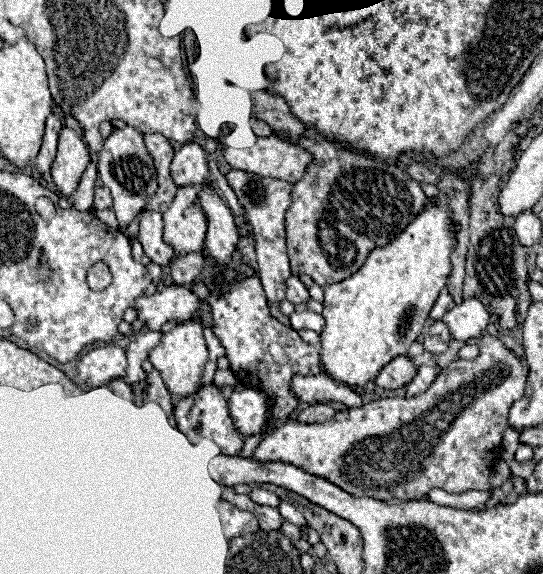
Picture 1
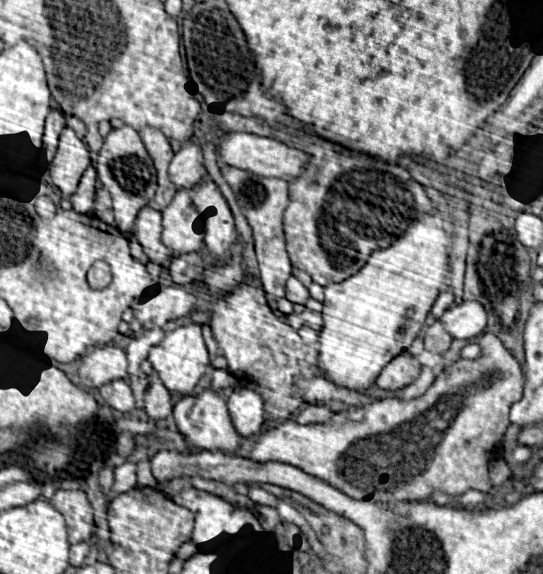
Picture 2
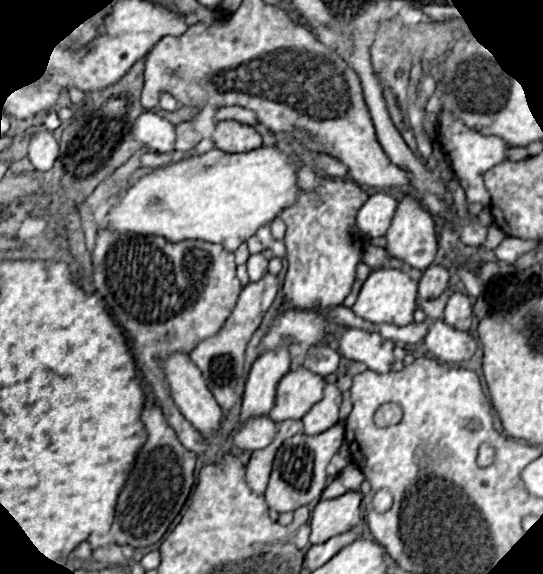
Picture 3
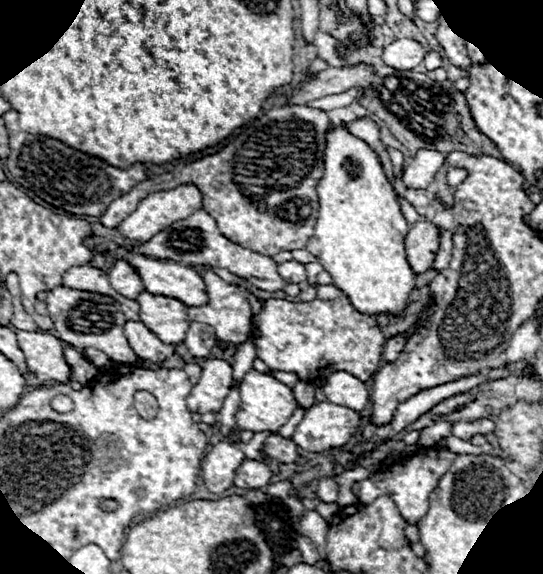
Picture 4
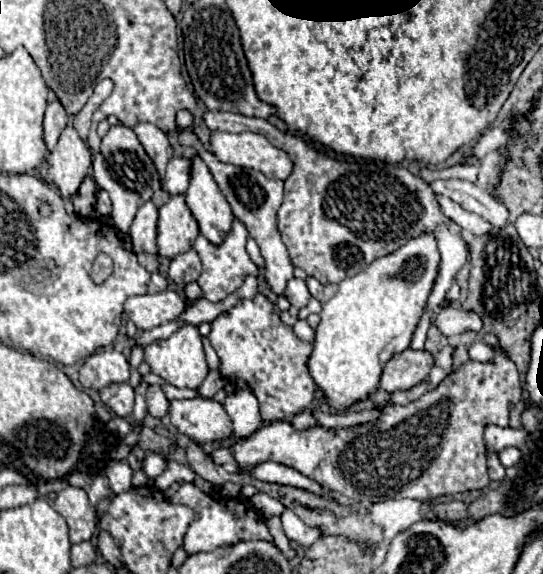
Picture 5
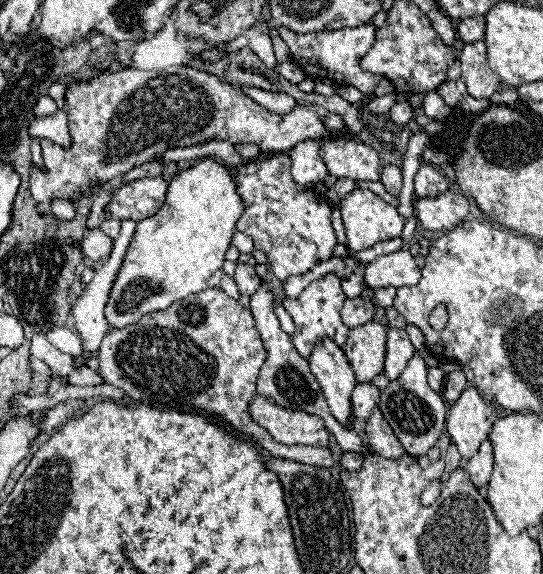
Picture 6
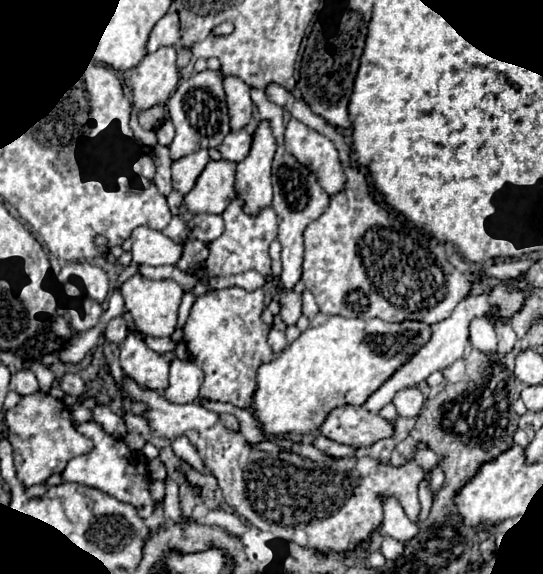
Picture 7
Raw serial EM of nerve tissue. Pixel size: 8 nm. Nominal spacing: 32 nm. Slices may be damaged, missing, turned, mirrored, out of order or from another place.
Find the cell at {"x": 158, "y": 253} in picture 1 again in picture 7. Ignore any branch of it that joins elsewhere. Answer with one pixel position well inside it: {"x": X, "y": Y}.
{"x": 185, "y": 172}

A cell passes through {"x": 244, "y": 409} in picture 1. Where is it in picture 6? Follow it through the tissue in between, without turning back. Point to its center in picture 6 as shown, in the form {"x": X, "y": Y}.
{"x": 308, "y": 169}

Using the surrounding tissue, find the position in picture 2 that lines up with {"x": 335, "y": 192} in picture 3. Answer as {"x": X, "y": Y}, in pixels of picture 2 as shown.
{"x": 290, "y": 400}

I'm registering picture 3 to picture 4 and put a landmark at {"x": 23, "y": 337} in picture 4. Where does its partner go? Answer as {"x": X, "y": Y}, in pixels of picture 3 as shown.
{"x": 316, "y": 536}

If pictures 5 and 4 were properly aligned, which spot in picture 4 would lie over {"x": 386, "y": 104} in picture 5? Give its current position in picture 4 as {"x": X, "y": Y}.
{"x": 211, "y": 80}

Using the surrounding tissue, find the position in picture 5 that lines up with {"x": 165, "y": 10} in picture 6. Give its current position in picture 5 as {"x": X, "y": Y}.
{"x": 391, "y": 559}

